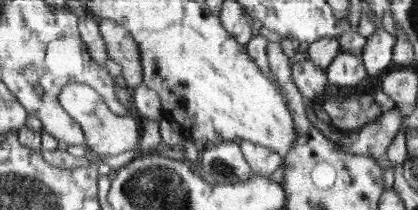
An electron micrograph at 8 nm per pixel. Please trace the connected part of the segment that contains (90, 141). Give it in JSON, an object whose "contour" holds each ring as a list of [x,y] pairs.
{"contour":[[[72,82],[61,91],[62,107],[81,123],[85,130],[85,149],[107,155],[132,151],[140,143],[142,123],[135,114],[119,116],[113,113],[105,99],[91,85]]]}

